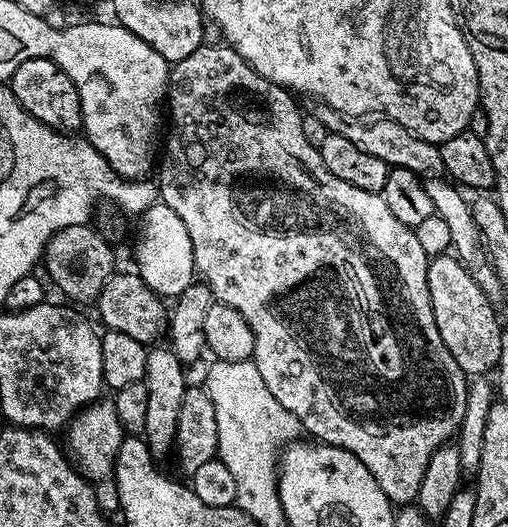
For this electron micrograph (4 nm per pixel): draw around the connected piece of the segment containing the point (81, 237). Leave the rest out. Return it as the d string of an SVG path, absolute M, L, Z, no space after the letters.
M90 224L59 229L48 239L41 265L42 268L47 268L52 283L68 297L64 297L68 302L78 303L80 306L87 305L90 301L91 304L98 302L101 287L105 287L105 283L117 269L115 253L106 240L110 241L98 228Z

